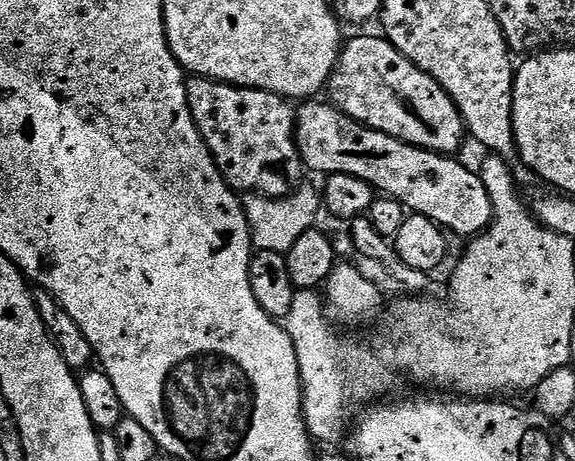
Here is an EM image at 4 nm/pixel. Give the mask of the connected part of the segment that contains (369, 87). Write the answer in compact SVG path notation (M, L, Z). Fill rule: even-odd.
M385 36L354 38L351 42L349 39L343 45L328 83L328 98L340 113L408 146L454 156L468 138L462 113L448 92L428 72L405 58Z

